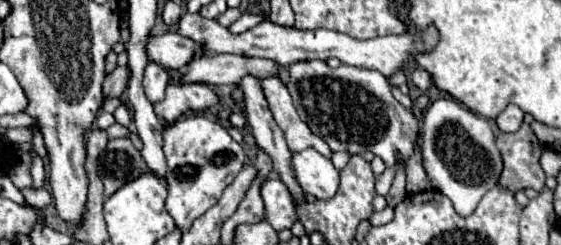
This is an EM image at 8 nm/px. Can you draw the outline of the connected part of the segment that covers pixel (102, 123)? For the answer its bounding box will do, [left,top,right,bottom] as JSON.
[85,111,114,144]

